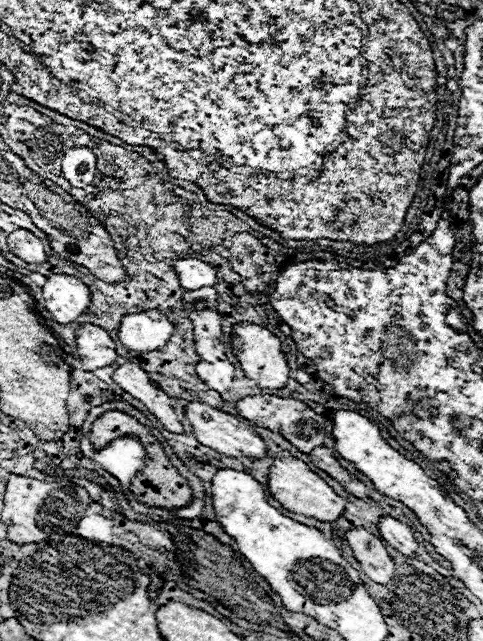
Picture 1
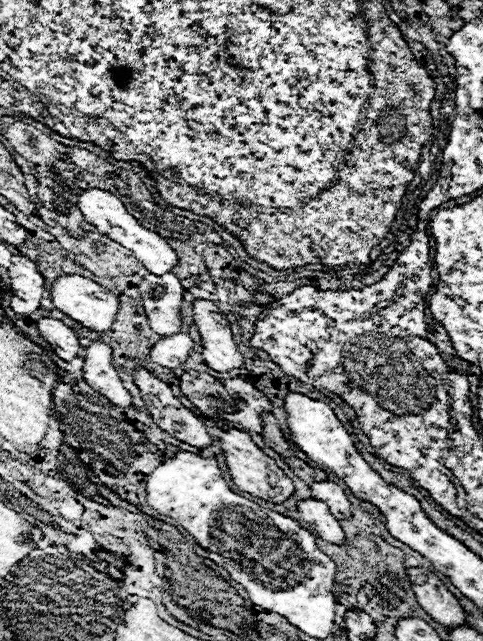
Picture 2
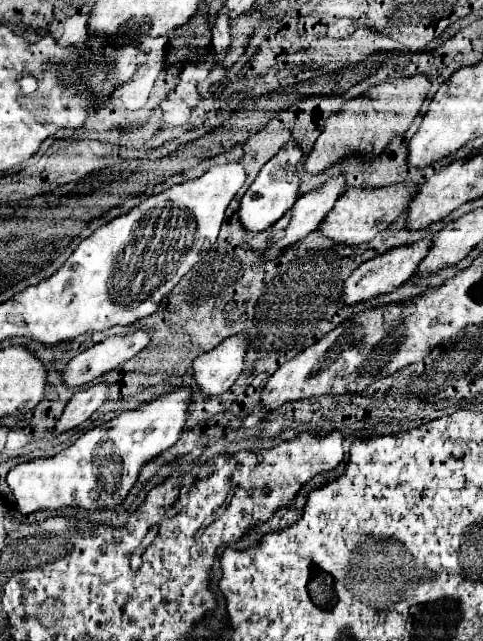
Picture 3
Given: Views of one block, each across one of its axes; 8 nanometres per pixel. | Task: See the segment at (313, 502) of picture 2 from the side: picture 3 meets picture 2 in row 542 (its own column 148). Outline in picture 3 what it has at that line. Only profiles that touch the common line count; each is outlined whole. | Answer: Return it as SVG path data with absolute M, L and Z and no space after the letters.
M140 330L128 336L112 336L74 356L62 370L62 382L68 388L82 388L94 378L118 368L136 356L150 342L150 332Z

